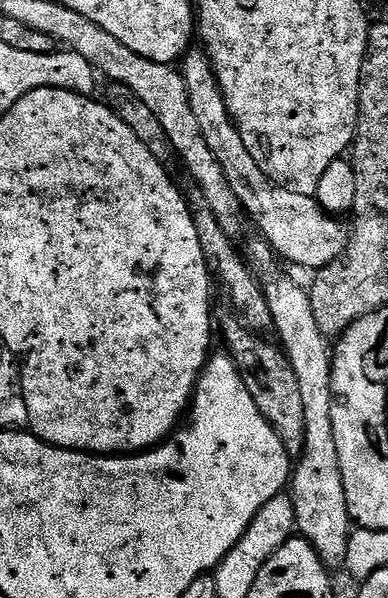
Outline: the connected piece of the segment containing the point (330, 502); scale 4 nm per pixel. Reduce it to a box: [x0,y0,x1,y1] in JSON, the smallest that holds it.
[246,236,354,572]

